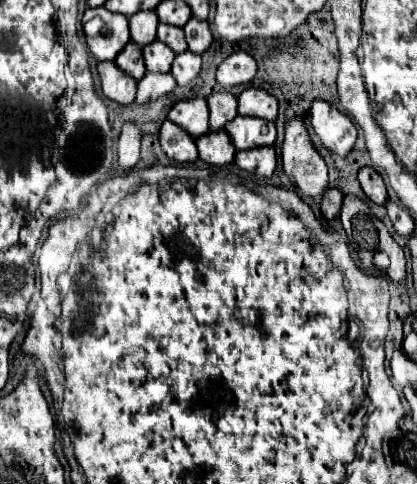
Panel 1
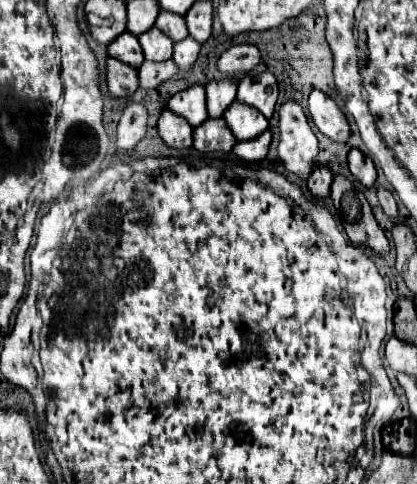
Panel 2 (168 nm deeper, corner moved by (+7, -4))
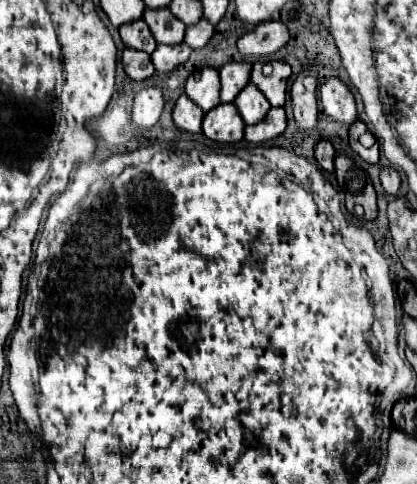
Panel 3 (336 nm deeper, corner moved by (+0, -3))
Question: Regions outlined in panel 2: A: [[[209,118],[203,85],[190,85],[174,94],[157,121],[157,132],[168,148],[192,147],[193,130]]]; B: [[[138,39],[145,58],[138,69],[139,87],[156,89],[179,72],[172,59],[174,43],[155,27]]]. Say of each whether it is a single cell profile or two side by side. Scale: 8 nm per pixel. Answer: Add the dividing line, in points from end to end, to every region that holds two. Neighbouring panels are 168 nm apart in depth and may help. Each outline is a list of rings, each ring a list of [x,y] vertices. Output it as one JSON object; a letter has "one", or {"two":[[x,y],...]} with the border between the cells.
{"A":{"two":[[165,107],[174,114],[179,115],[194,128]]},"B":{"two":[[171,59],[163,62],[145,60]]}}

